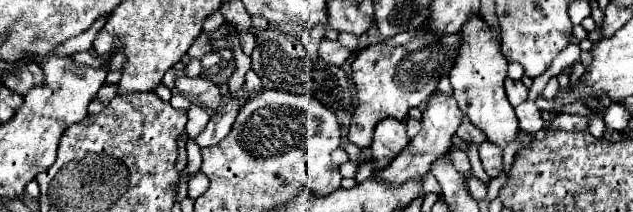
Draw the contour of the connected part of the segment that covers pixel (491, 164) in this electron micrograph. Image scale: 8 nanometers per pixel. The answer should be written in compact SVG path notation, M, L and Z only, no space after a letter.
M486 140L478 146L478 154L480 154L480 160L482 160L486 174L490 178L498 176L500 170L502 170L502 150L498 150L498 146L494 146L492 142Z

